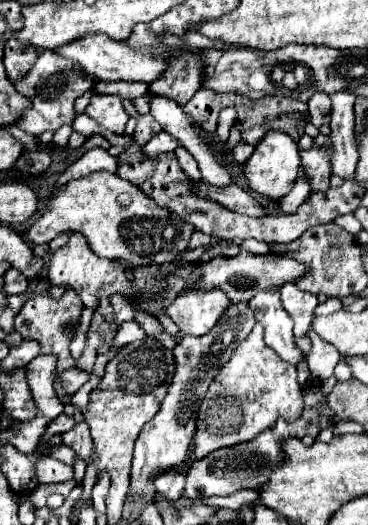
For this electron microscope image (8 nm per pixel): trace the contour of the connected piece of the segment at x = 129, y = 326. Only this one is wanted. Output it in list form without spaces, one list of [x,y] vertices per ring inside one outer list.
[[[128,321],[128,323],[124,323],[120,329],[118,329],[118,333],[116,333],[116,337],[113,338],[113,341],[107,345],[107,349],[98,348],[100,353],[105,353],[112,349],[112,347],[122,347],[125,346],[126,343],[132,343],[134,341],[143,341],[146,338],[146,333],[142,327],[138,327],[134,321]]]

